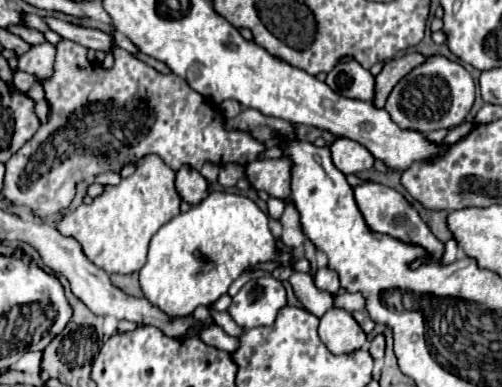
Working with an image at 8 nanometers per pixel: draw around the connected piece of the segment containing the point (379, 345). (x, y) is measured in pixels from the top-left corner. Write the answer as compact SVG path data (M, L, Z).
M375 335L369 343L369 353L371 353L373 359L383 359L383 351L385 351L385 337Z

